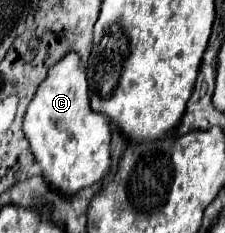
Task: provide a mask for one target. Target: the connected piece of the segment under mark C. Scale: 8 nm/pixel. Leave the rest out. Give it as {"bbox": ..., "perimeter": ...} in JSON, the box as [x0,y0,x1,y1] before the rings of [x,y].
{"bbox":[23,52,111,194],"perimeter":[[[75,52],[65,54],[65,58],[49,68],[47,78],[29,102],[23,132],[41,166],[43,178],[63,194],[77,194],[107,174],[111,126],[105,116],[93,114],[89,106],[87,74]]]}

